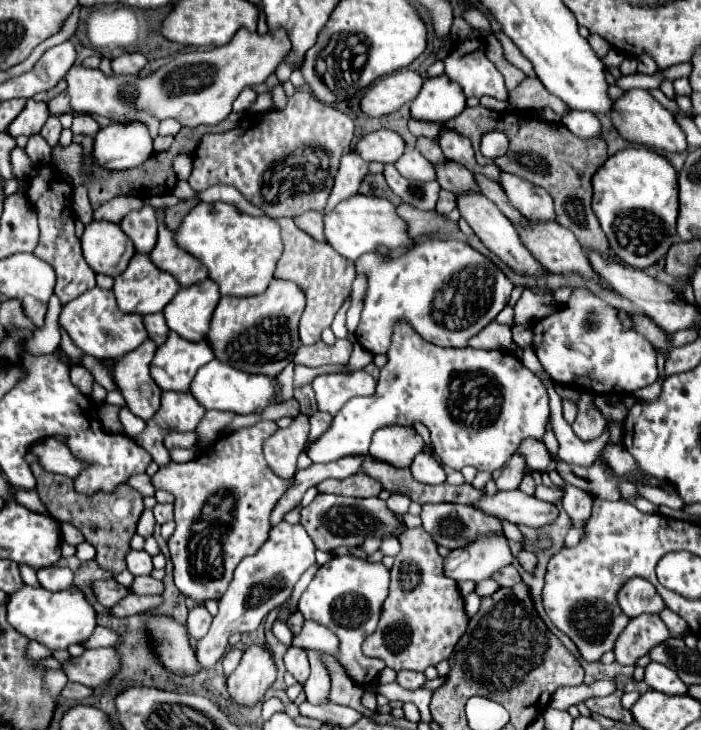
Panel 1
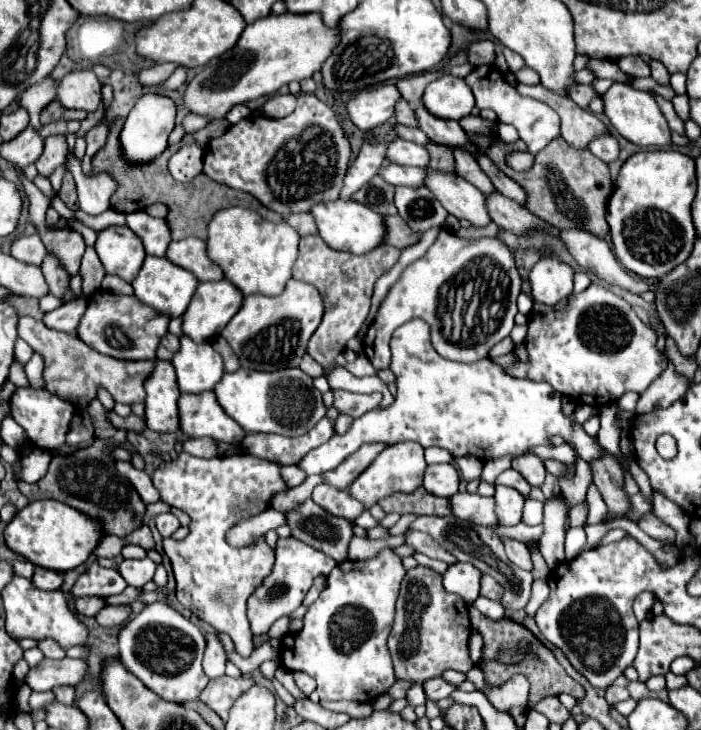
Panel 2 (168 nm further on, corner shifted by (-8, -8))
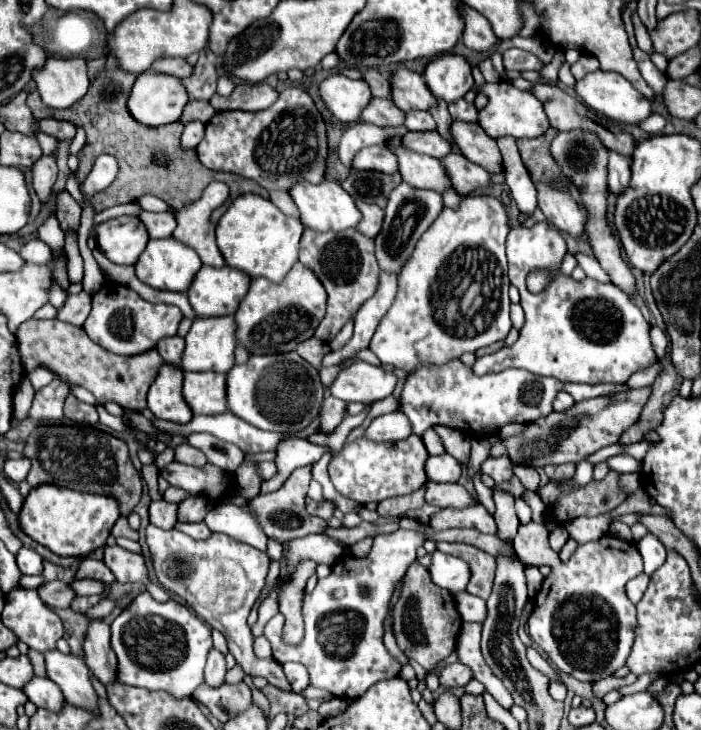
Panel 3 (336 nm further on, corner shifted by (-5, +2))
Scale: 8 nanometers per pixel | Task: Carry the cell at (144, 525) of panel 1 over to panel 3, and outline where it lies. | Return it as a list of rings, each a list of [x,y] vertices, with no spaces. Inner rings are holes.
[[[121,516],[121,518],[115,522],[115,526],[113,526],[113,536],[115,536],[115,538],[123,536],[123,538],[129,538],[129,540],[137,540],[137,538],[139,538],[139,534],[129,528],[125,516]]]

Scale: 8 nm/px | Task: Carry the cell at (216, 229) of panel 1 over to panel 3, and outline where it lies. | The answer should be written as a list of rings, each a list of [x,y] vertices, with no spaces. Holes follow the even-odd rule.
[[[257,194],[239,196],[217,224],[217,246],[231,268],[239,268],[251,278],[265,276],[271,282],[281,282],[297,262],[303,224],[283,214],[271,200]]]

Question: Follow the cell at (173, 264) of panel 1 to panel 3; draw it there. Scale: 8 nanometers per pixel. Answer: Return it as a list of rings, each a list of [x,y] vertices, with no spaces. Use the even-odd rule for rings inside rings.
[[[211,182],[199,200],[189,202],[189,206],[183,206],[181,210],[175,210],[177,228],[173,236],[191,246],[203,264],[215,268],[225,266],[225,260],[215,244],[215,226],[211,224],[211,212],[221,206],[227,196],[229,190],[223,182]]]

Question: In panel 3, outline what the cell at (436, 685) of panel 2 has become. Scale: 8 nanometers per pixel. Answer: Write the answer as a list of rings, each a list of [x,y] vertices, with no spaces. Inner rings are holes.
[[[455,662],[451,666],[447,666],[441,674],[441,686],[443,688],[453,688],[453,686],[465,686],[469,680],[473,678],[473,672],[469,666]]]

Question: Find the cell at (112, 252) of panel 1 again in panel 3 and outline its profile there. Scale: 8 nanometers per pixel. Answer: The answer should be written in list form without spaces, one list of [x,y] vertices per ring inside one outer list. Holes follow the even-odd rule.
[[[119,216],[95,228],[101,252],[115,264],[135,264],[149,242],[145,224],[137,216]]]

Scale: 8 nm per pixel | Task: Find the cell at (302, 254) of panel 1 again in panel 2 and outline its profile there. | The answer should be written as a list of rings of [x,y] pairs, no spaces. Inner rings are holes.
[[[304,236],[300,238],[300,252],[292,268],[292,278],[312,284],[320,292],[324,300],[324,308],[326,308],[318,330],[312,334],[308,342],[307,353],[314,360],[318,360],[318,364],[322,364],[324,370],[328,370],[326,378],[331,389],[355,393],[381,392],[383,400],[380,408],[385,408],[394,401],[386,384],[377,375],[364,378],[352,376],[342,366],[336,366],[336,357],[345,350],[346,342],[358,334],[362,322],[366,320],[376,280],[384,272],[388,272],[398,262],[398,258],[400,258],[400,250],[386,244],[382,248],[376,248],[374,252],[368,252],[366,256],[350,256],[348,252],[332,250],[320,236]]]

